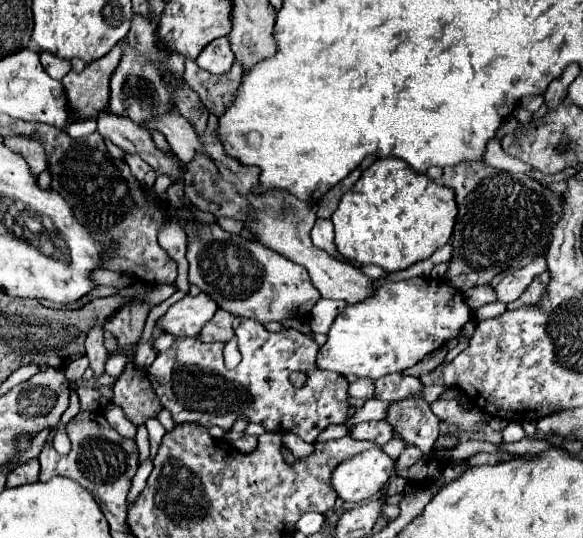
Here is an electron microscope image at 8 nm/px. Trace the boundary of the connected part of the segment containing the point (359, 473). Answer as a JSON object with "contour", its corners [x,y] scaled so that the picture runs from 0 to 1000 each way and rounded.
{"contour":[[[635,835],[583,861],[569,883],[569,901],[583,928],[617,935],[648,920],[672,875],[676,853],[669,853],[655,835]]]}

